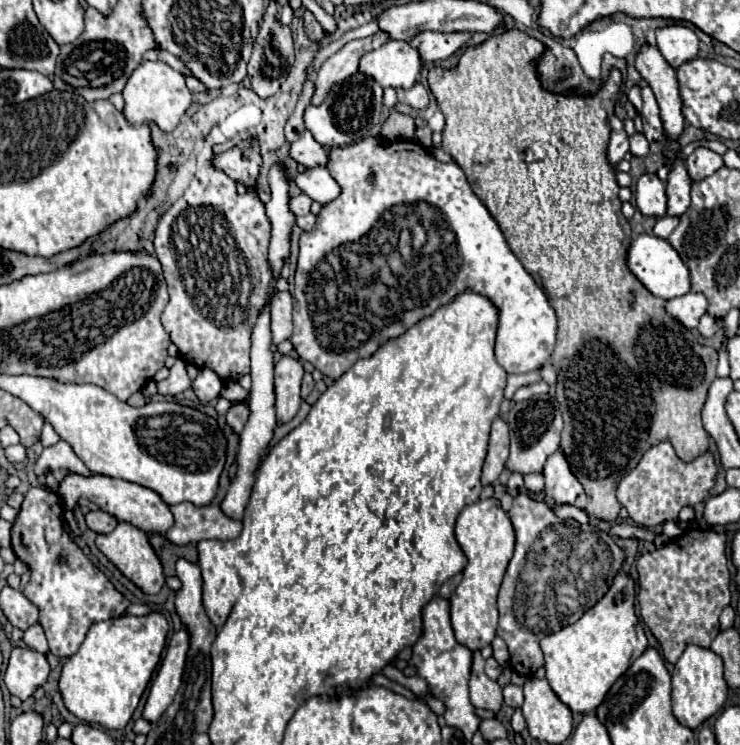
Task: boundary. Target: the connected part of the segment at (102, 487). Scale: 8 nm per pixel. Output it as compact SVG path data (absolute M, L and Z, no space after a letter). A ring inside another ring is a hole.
M69 474L59 484L57 492L65 502L65 508L69 508L69 510L75 508L79 498L87 498L87 500L95 502L101 510L113 514L119 522L129 522L147 534L165 534L175 524L169 504L165 504L163 498L155 490L127 482L127 480L117 480L117 478L109 478L109 476L101 476L101 474L97 474L97 476L93 474L91 478L83 478L79 474Z

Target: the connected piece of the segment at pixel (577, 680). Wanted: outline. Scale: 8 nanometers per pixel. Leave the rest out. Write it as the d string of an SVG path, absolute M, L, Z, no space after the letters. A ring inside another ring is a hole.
M619 572L609 592L575 624L541 640L545 676L557 698L573 712L595 712L613 682L631 666L633 652L647 648L645 630L635 614L635 588L629 574Z

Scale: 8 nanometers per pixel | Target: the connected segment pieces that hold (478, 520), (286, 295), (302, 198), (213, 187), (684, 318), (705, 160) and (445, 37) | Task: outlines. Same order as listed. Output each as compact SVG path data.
M487 498L465 506L455 524L455 538L467 556L463 580L451 596L451 624L459 644L471 652L491 644L497 630L497 592L515 548L515 532L499 500Z
M289 290L275 292L271 298L271 334L273 334L275 344L279 344L291 336L291 330L293 330L291 312L293 312L291 292Z
M299 194L299 196L295 196L295 198L291 198L291 200L289 200L289 210L291 210L295 216L303 216L303 214L307 214L307 212L309 212L311 202L313 202L313 200L311 200L309 196Z
M216 126L206 136L203 150L197 156L195 178L183 196L161 216L153 246L155 256L163 266L163 276L171 296L161 322L171 336L171 342L179 348L181 360L195 364L197 368L209 368L225 382L235 382L249 374L251 332L269 296L269 284L273 278L271 264L267 260L271 222L265 214L265 204L259 200L257 188L249 188L245 194L239 194L235 180L227 178L227 174L221 170L207 166L207 158L213 154L213 145L224 140L225 137Z
M689 292L685 296L667 300L669 314L679 322L683 322L683 326L687 328L697 328L701 316L707 312L707 306L709 306L707 298L699 292Z
M699 146L695 148L689 156L687 156L687 168L689 168L689 176L693 180L699 180L699 178L707 178L711 176L713 172L717 172L719 168L723 168L723 156L715 154L713 150L705 148L705 146Z
M419 32L409 44L419 52L423 62L439 62L467 44L469 34L445 34L445 32Z

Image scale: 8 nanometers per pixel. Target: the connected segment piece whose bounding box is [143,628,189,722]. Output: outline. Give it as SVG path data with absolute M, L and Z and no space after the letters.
M181 628L179 632L175 632L171 636L167 654L151 684L149 698L147 698L147 704L143 710L145 720L149 720L149 722L159 720L163 710L167 710L167 706L173 702L173 696L181 686L187 650L189 650L189 632L187 632L187 628Z

